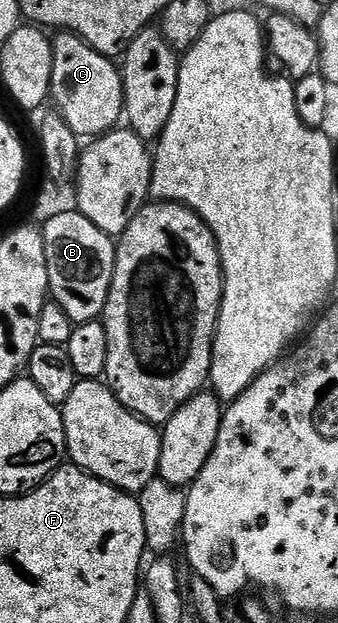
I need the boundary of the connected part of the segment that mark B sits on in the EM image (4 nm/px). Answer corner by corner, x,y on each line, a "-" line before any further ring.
69,209
65,213
58,214
57,217
42,224
41,230
44,237
45,265
48,267
50,298
71,318
72,324
99,319
107,304
115,272
116,240
101,229
97,229
97,225
93,225
93,221
89,221
89,217
85,217
77,209

